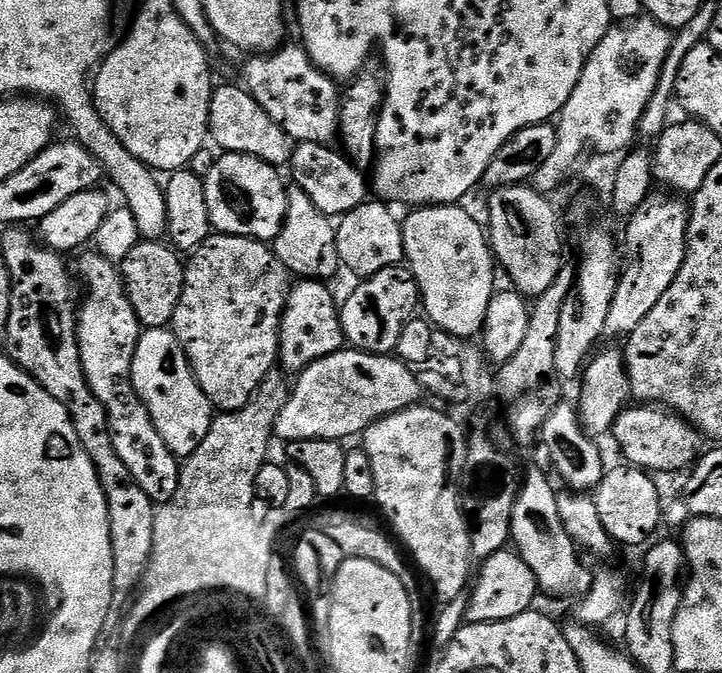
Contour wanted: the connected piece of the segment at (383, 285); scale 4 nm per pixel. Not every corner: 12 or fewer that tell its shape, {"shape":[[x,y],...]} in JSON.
{"shape":[[411,268],[361,279],[339,305],[357,352],[395,353],[422,297]]}

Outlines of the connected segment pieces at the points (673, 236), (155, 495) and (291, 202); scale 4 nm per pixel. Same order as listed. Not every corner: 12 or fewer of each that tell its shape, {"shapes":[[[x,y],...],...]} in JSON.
{"shapes":[[[647,196],[627,219],[603,335],[627,337],[678,278],[689,205]],[[80,260],[82,370],[114,450],[157,505],[182,464],[134,390],[142,325],[119,267]],[[288,188],[274,251],[300,280],[342,268],[333,217]]]}

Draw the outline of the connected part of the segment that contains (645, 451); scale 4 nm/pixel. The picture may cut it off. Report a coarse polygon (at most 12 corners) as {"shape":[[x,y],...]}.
{"shape":[[641,403],[611,435],[649,474],[687,469],[700,433],[683,416]]}

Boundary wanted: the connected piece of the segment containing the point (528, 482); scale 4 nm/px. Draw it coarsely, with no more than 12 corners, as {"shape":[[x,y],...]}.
{"shape":[[530,471],[511,543],[541,593],[580,580],[581,553],[558,514],[557,489]]}

